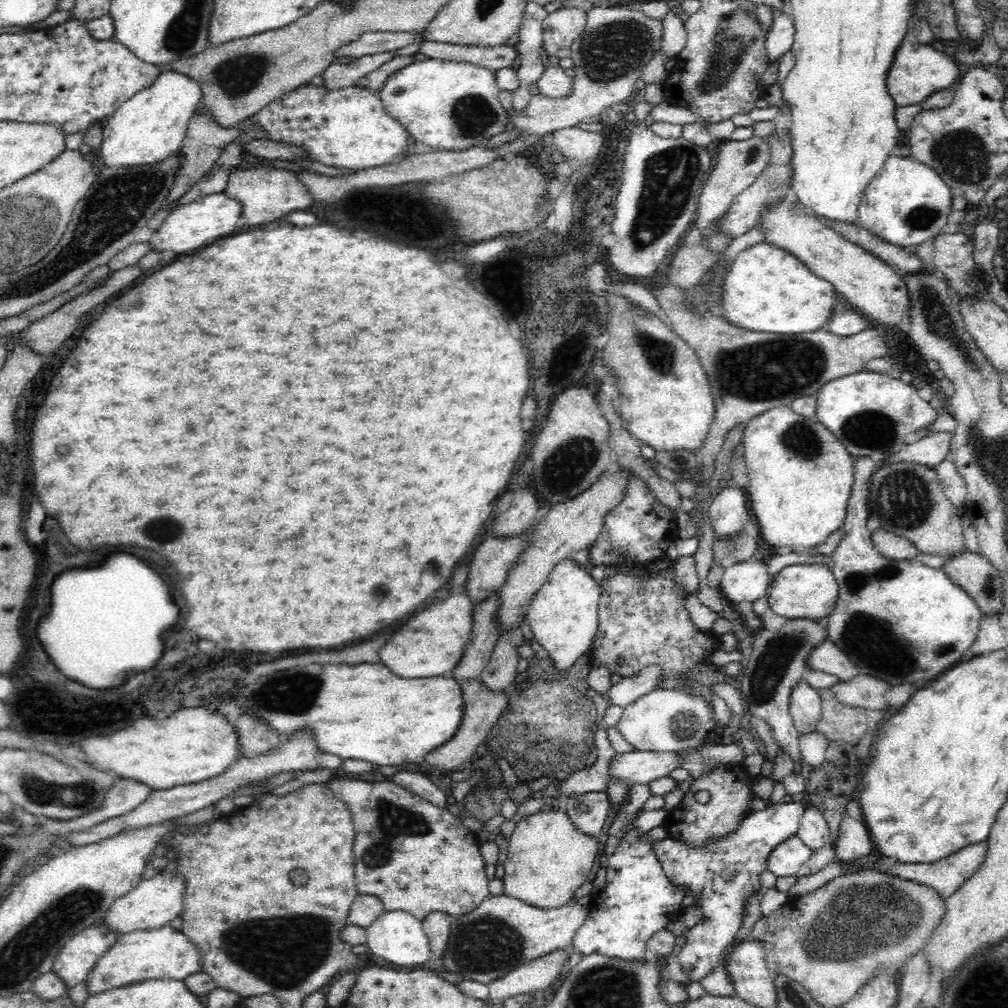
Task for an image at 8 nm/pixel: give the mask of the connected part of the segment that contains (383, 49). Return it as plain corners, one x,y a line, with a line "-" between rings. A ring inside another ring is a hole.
366,32
356,42
350,42
348,46
340,48
336,52
336,59
340,56
350,56
355,59
364,55
395,52
424,41
426,37
423,32

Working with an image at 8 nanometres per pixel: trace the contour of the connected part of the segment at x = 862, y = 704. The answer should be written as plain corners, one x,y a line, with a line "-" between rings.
860,674
848,682
838,682
829,687
836,703
850,708
885,711
884,692
890,687
876,678

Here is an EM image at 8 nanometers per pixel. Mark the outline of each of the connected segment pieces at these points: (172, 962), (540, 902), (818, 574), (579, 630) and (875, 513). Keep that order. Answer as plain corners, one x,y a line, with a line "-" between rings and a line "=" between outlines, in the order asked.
169,927
158,928
158,930
138,930
138,932
128,932
124,936
118,937
110,948
95,962
85,980
85,987
89,996
110,992
116,988
124,988
130,984
146,982
146,980
184,980
189,974
199,971
199,952
195,946
189,943
189,940
181,931
176,931
=
551,810
538,811
525,816
516,823
508,839
508,853
504,862
504,875
501,878
503,893
534,908
550,910
562,908
575,901
576,892
588,881
588,872
595,866
597,849
596,837
588,838
575,831
574,825
566,816
565,810
552,812
=
822,564
784,566
772,578
769,587
765,594
766,604
776,616
782,616
785,619
806,617
811,618
811,620
822,620
823,617
832,612
838,597
838,584
829,566
823,566
=
570,558
552,570
538,595
530,602
526,612
528,626
534,641
542,646
543,654
549,657
556,670
568,670
580,656
589,652
598,632
601,594
599,582
=
886,462
879,465
871,476
868,497
869,518
878,519
878,528
891,532
896,536
906,538
912,542
922,554
942,556
947,560
958,557
967,551
962,534
962,519
958,515
956,506
944,494
944,489
938,480
935,469
913,462

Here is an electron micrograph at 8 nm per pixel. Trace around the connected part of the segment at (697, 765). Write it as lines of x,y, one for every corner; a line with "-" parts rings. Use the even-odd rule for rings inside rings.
714,714
711,718
711,729
705,734
703,741
696,746
679,750
679,767
689,773
687,778
689,786
679,805
670,810
669,817
664,820
663,825
667,830
668,837
674,838
674,841
680,841
682,845
692,847
692,849
701,847
704,849
705,845
710,845
715,841
724,841
730,834
734,834
738,830
738,826
742,824
742,820
752,813
748,802
752,802
752,798
756,797
754,782
761,775
752,775
742,762
724,763
718,761
713,765
704,763
702,748
704,746
720,746
721,744
716,739
720,738
722,730
720,720
-
698,790
710,792
710,799
705,804
698,803
694,799
694,793

